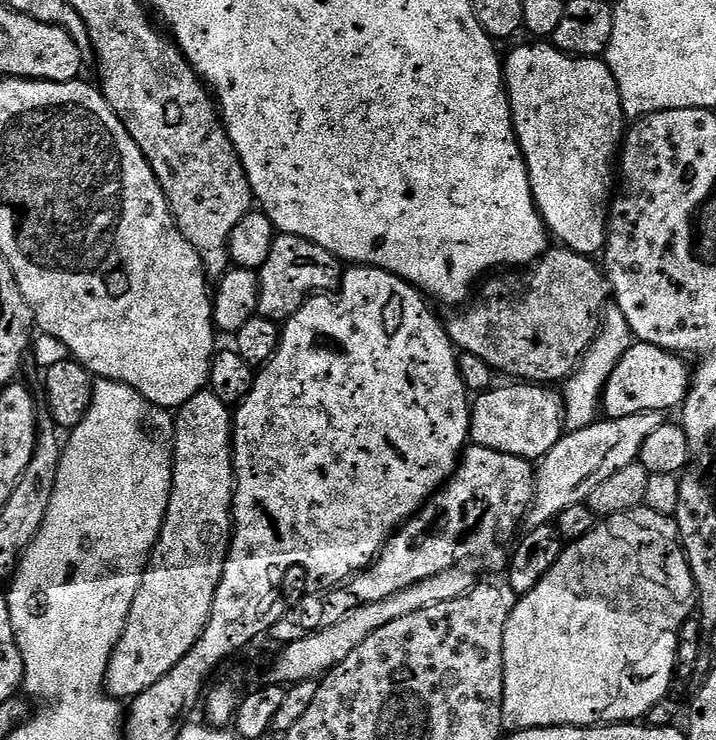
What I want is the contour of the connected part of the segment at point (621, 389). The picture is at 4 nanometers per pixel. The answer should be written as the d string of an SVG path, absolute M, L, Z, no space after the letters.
M639 342L633 343L618 362L613 373L605 384L602 412L609 420L630 418L630 414L643 412L671 413L671 408L679 409L688 397L692 386L690 368L687 368L685 357L675 352L667 352L658 346Z

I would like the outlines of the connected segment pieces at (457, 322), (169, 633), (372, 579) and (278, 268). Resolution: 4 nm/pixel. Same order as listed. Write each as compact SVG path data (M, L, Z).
M552 246L537 263L493 275L488 282L484 289L479 289L480 300L473 299L467 307L457 311L460 312L457 316L446 320L452 343L460 352L474 354L497 373L505 372L508 378L520 382L552 386L555 380L568 380L602 329L610 289L601 265L591 256L571 252L563 246Z
M210 390L194 394L190 402L175 409L170 506L166 510L156 549L144 572L144 585L134 598L124 633L108 663L106 691L121 702L150 690L158 678L170 674L170 670L182 662L190 646L194 646L206 630L210 610L214 606L214 594L222 582L228 548L232 544L232 499L236 493L236 471L232 465L233 423L229 405L222 403Z
M472 444L464 449L452 479L389 539L375 563L351 580L333 587L321 608L316 604L309 608L289 607L272 627L271 639L276 639L280 646L298 642L312 632L338 626L338 622L359 608L382 602L451 568L467 565L467 560L494 555L500 540L500 523L512 519L523 521L535 499L533 461Z
M277 235L270 248L270 258L258 269L260 297L258 313L261 317L283 322L292 317L309 296L328 294L339 289L342 279L342 262L322 246L297 236Z

